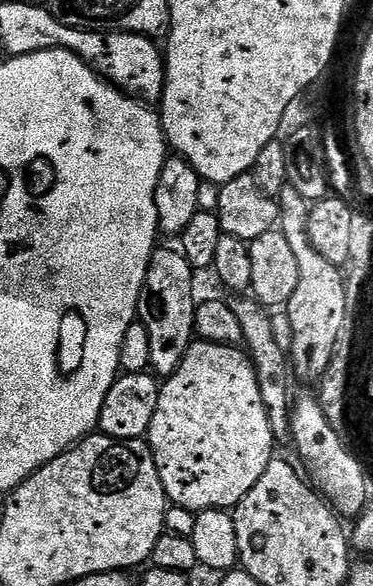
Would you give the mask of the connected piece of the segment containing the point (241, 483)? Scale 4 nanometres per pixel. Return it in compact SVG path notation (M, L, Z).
M194 340L189 350L186 351L180 365L172 370L170 377L173 378L161 385L161 394L159 395L159 403L155 411L155 419L151 423L147 434L147 444L153 450L153 457L157 461L157 470L165 488L166 498L172 504L174 501L175 504L182 505L185 509L193 509L192 511L203 509L232 510L244 499L247 491L251 491L251 487L255 487L255 483L259 483L263 471L267 471L269 462L274 460L273 431L275 431L275 425L269 421L269 413L264 405L265 395L261 388L261 383L257 379L257 370L252 360L244 352L241 354L241 351L240 348L231 345L216 345L210 341Z

